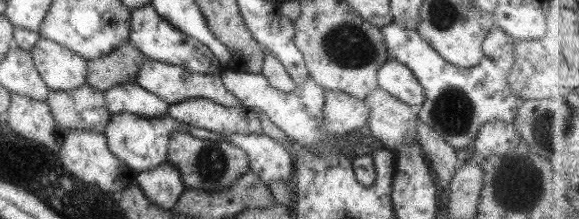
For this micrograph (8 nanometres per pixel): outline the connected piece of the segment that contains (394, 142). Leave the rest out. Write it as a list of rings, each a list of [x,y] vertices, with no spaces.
[[[378,87],[365,99],[369,108],[368,126],[371,134],[381,141],[383,148],[395,152],[403,145],[418,143],[418,110],[397,101]]]

